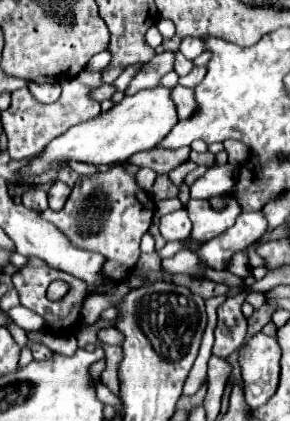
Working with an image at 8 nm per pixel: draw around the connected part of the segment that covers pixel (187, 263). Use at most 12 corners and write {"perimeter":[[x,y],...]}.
{"perimeter":[[194,251],[162,259],[168,275],[192,275],[204,265]]}

